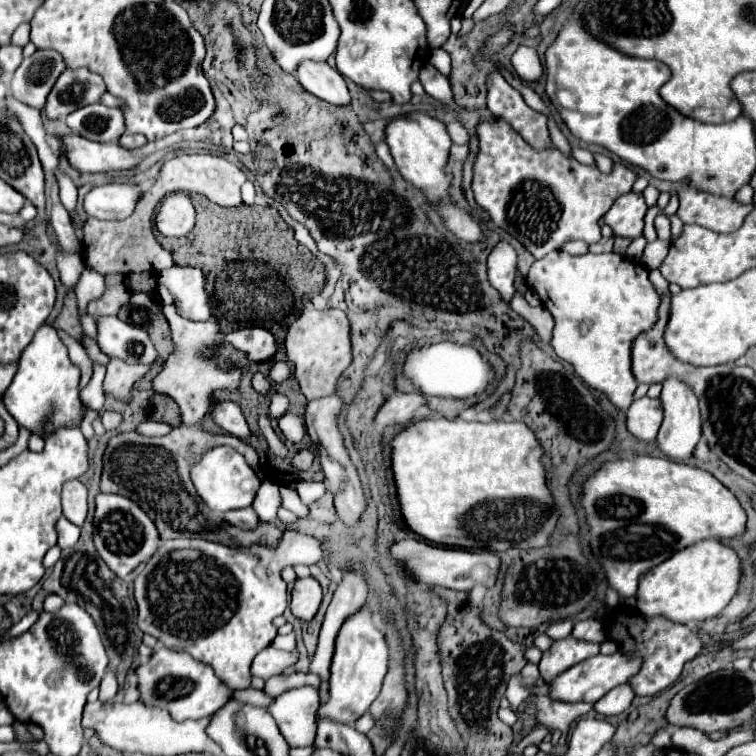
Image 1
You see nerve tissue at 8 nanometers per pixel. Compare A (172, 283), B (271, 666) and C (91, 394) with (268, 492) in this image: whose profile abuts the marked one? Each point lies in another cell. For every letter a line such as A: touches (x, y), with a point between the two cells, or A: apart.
A: apart
B: apart
C: apart

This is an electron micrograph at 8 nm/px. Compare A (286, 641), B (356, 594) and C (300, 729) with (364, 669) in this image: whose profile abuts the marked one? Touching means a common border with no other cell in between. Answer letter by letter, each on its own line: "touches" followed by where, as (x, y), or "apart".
A: apart
B: touches (334, 649)
C: touches (316, 711)

